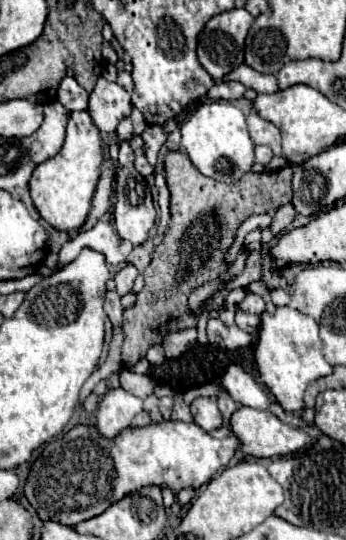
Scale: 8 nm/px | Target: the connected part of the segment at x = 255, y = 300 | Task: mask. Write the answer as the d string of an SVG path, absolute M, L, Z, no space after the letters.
M248 293L244 297L244 301L238 305L238 309L242 313L256 313L256 315L262 315L264 313L264 299L260 295L254 295L254 293Z

